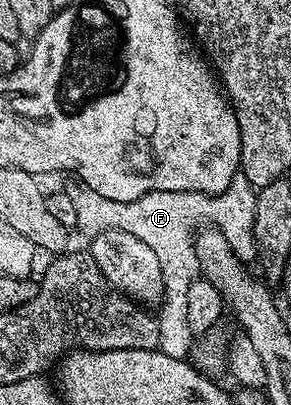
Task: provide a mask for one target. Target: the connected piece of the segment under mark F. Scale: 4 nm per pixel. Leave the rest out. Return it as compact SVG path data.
M77 184L73 195L68 195L67 201L75 208L76 229L82 230L86 236L95 235L101 230L131 232L131 236L143 240L143 244L147 244L147 248L155 252L156 258L159 259L159 272L163 272L165 289L157 314L159 324L157 349L172 358L188 359L195 335L187 320L187 292L191 292L191 284L199 277L197 253L193 243L195 231L201 223L212 223L216 229L223 232L237 259L246 264L252 263L258 257L256 238L253 235L256 198L256 193L250 198L241 198L241 194L229 194L229 202L225 202L220 196L210 196L205 202L197 202L197 198L189 198L183 192L151 192L139 200L120 202L107 200L107 196L99 196L99 192L89 189L84 184Z

